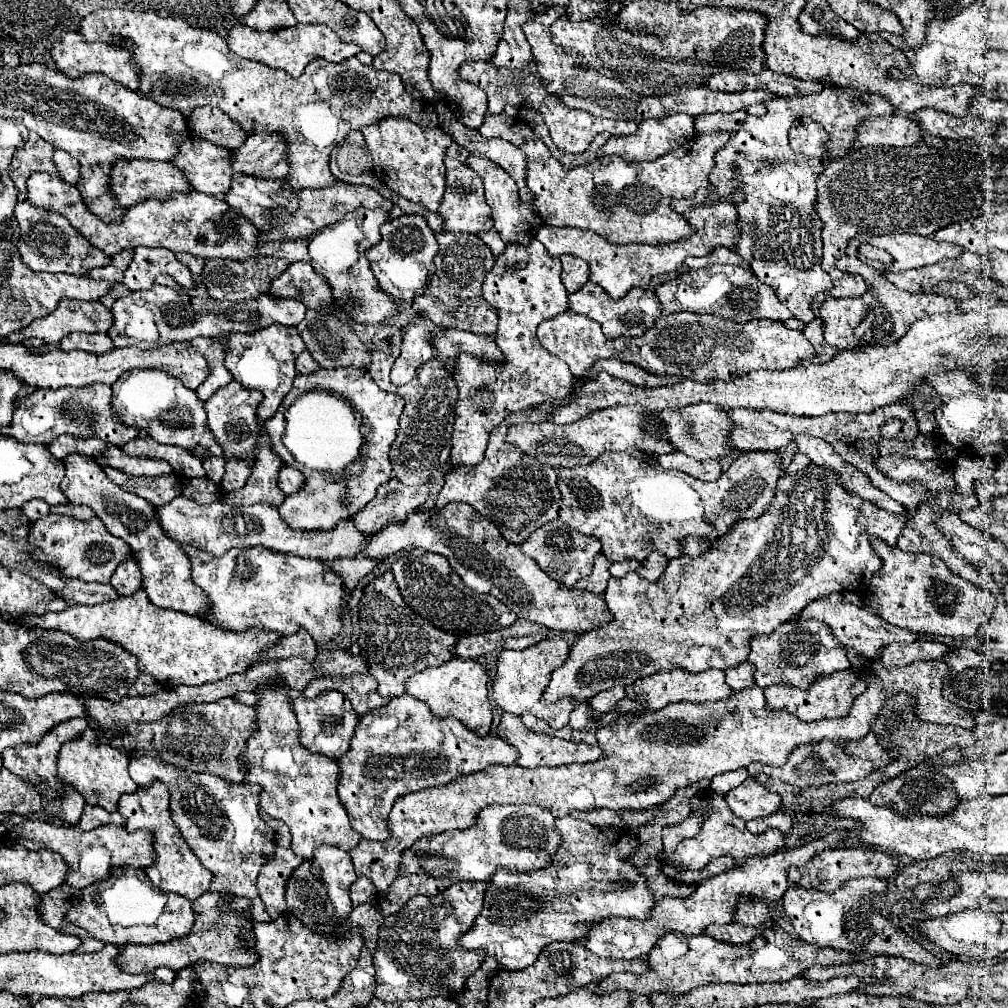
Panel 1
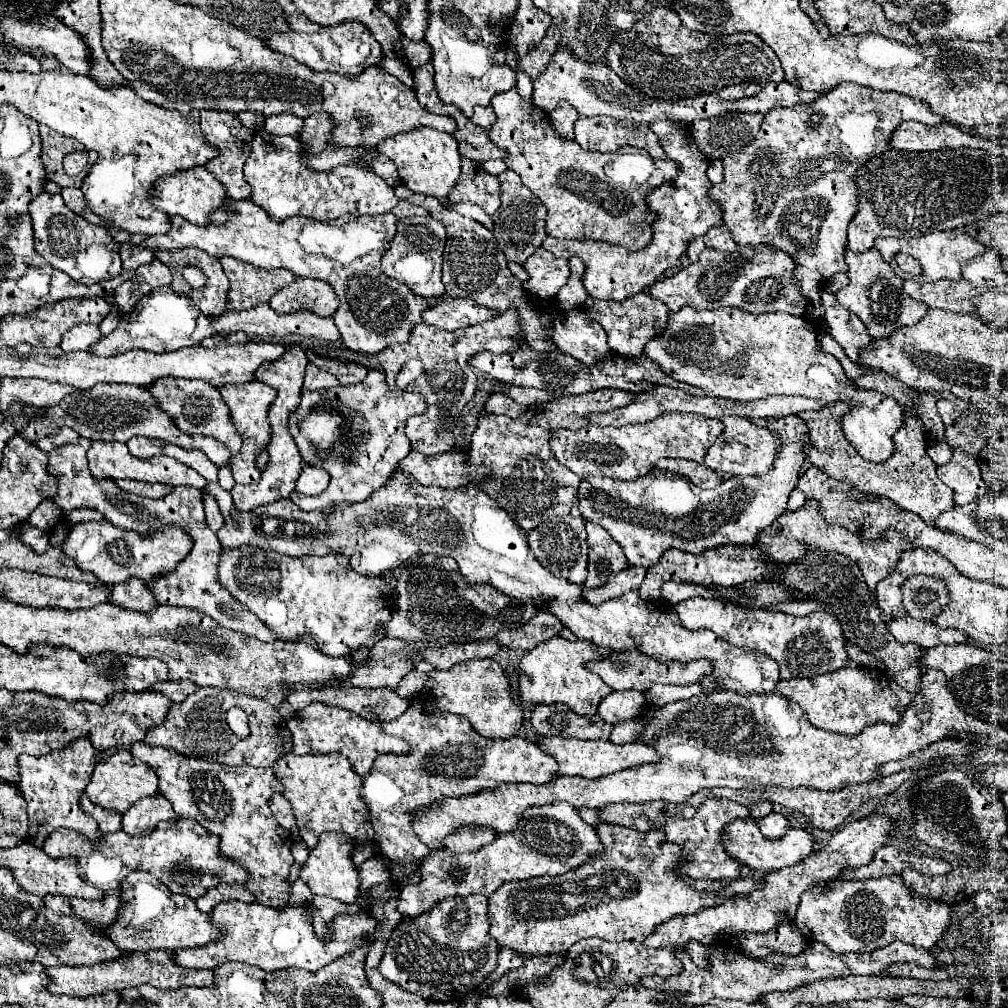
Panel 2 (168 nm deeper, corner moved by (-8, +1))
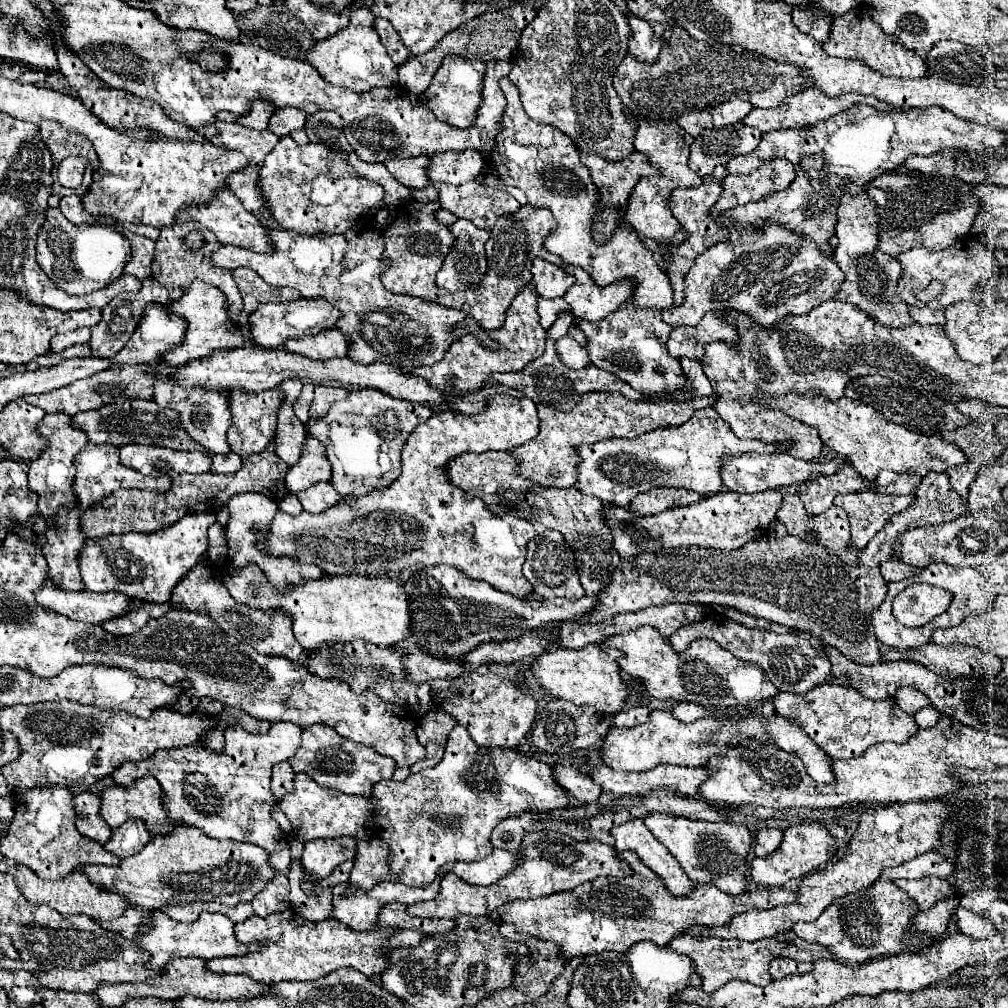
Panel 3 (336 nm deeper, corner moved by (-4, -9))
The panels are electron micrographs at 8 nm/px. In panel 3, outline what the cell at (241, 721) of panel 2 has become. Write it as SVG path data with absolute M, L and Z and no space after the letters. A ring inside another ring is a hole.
M232 722L224 730L226 746L222 754L200 746L186 746L166 752L154 752L154 756L140 762L122 762L112 774L116 784L134 784L134 780L152 775L164 790L164 804L168 808L170 820L176 820L186 826L200 828L206 836L214 840L236 840L250 842L262 846L268 852L268 864L274 868L274 878L266 884L266 888L254 896L252 906L254 912L262 918L272 912L282 912L290 908L288 902L288 872L290 872L290 846L272 818L272 808L278 804L272 794L271 770L283 760L294 756L300 744L302 728L290 722L274 722L270 726L270 734L250 734L240 724ZM168 762L168 766L162 766Z

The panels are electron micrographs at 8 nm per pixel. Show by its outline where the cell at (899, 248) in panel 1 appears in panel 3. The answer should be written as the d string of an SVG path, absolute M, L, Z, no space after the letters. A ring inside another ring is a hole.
M960 240L958 244L954 244L950 248L944 248L944 250L938 250L938 252L924 250L924 248L914 248L914 250L908 250L908 252L900 252L898 262L902 266L902 278L898 282L898 290L900 290L902 300L910 306L946 308L946 306L962 302L962 300L972 300L972 290L978 284L986 284L986 302L988 304L994 304L998 300L996 280L998 280L998 274L1000 274L1000 264L994 258L992 250L988 246L976 242L976 240ZM930 280L942 282L944 290L936 300L924 304L924 302L914 298L914 292L926 288L926 284Z

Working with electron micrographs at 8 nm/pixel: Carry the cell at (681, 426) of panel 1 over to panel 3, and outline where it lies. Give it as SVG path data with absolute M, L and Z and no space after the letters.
M746 452L742 456L726 456L722 458L722 468L720 468L720 476L722 476L722 484L728 490L734 492L764 492L768 488L782 488L788 484L804 484L814 480L820 474L834 474L840 464L844 462L844 458L836 456L830 462L806 462L806 460L798 460L786 452L774 452L774 454L756 454L756 452Z

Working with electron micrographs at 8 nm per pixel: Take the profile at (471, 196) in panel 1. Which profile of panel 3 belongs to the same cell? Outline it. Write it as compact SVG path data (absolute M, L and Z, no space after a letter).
M472 180L462 186L442 184L440 206L456 214L458 218L472 220L478 228L490 230L502 214L516 212L520 208L520 202L504 190L494 190Z

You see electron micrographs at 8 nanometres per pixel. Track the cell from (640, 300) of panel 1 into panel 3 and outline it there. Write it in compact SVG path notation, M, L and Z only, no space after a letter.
M622 306L600 322L578 320L578 326L588 336L588 356L594 366L616 374L638 392L674 392L682 388L682 368L666 350L666 340L672 330L662 320L662 314L652 308Z

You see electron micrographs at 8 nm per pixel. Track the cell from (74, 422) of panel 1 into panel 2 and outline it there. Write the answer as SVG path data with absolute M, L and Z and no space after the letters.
M98 384L90 390L76 392L66 396L58 406L46 408L46 412L38 418L34 418L22 432L22 438L26 440L36 440L48 434L56 434L62 426L68 426L76 430L80 436L88 440L116 440L116 442L128 442L132 436L148 436L148 438L158 438L158 440L168 440L176 446L190 448L190 450L202 450L218 468L228 466L230 460L230 450L210 438L210 436L190 436L182 434L174 420L154 402L154 396L146 388L130 386L130 384Z

